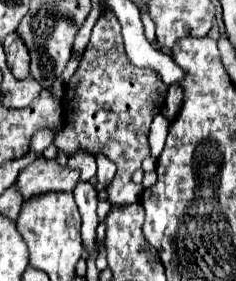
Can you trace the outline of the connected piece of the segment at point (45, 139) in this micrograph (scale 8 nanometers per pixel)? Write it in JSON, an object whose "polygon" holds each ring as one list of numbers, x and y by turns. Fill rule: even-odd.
{"polygon":[[49,128,39,130,39,132,31,138,31,142,29,142,29,154,31,154,31,152,33,152,33,154,41,154,49,144,53,144,55,134,57,134,57,130,49,130]]}

